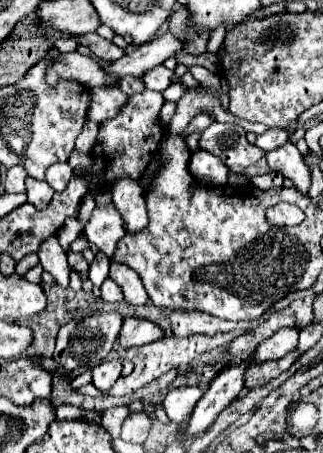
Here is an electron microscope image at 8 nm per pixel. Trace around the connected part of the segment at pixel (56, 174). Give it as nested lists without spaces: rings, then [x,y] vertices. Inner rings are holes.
[[[65,162],[65,164],[55,164],[55,166],[49,166],[47,170],[47,184],[55,190],[55,192],[63,192],[69,184],[69,180],[73,178],[73,170],[71,166]]]

